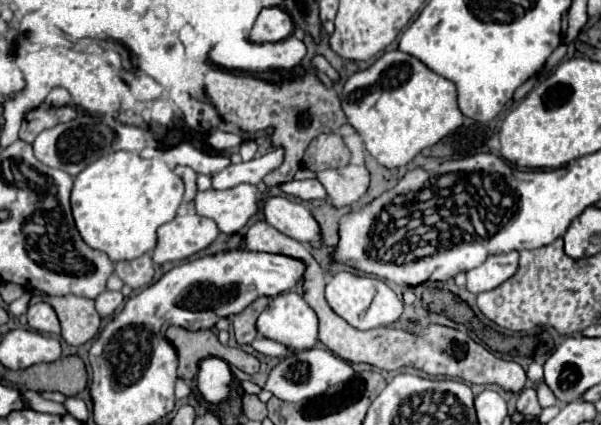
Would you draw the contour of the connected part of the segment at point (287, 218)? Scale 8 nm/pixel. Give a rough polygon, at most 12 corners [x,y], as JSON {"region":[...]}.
{"region":[[283,196],[263,202],[279,232],[321,246],[319,224],[303,204]]}

